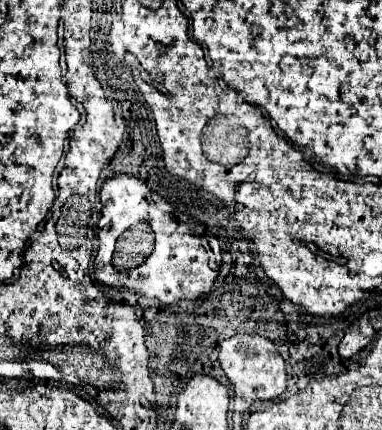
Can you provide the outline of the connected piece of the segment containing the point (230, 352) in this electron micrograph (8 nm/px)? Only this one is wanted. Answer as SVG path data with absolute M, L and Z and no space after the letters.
M236 335L236 337L224 339L220 345L218 361L234 387L234 395L248 405L272 401L286 391L286 363L278 353L276 345L266 337Z

